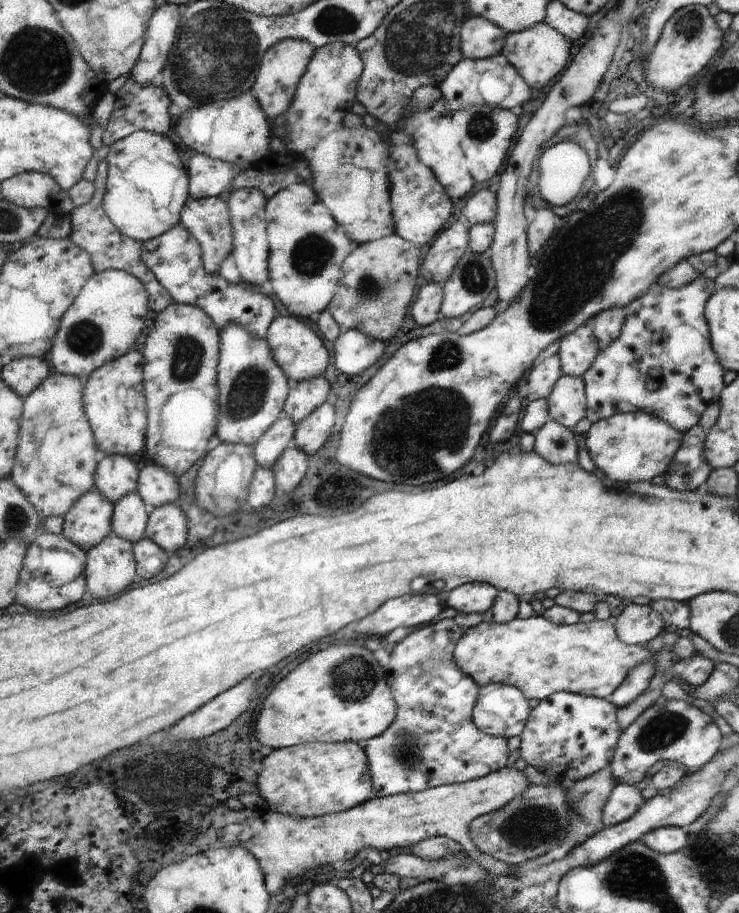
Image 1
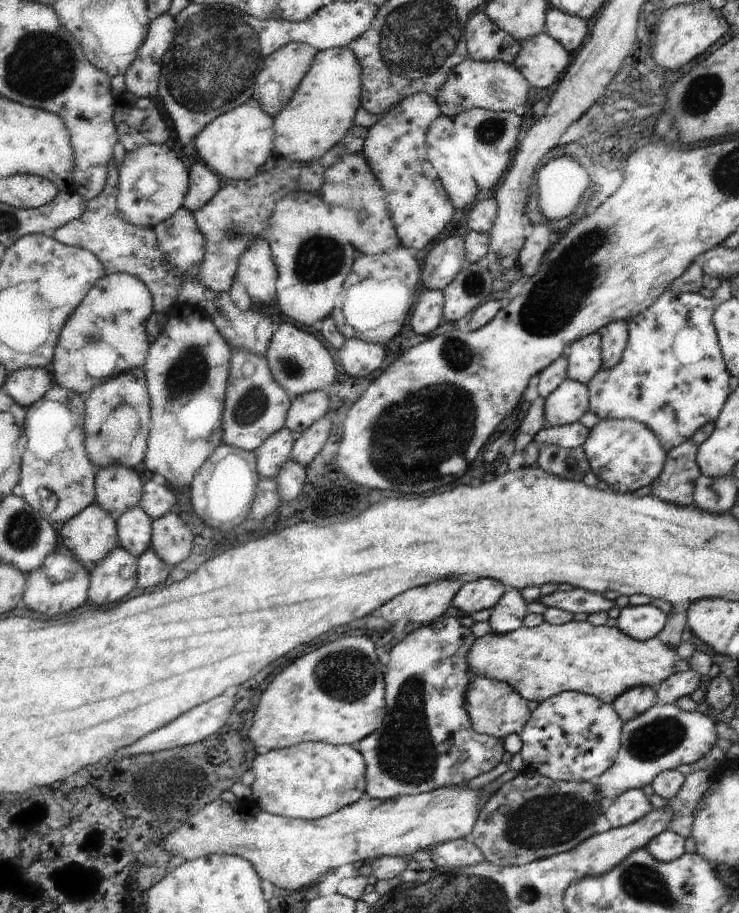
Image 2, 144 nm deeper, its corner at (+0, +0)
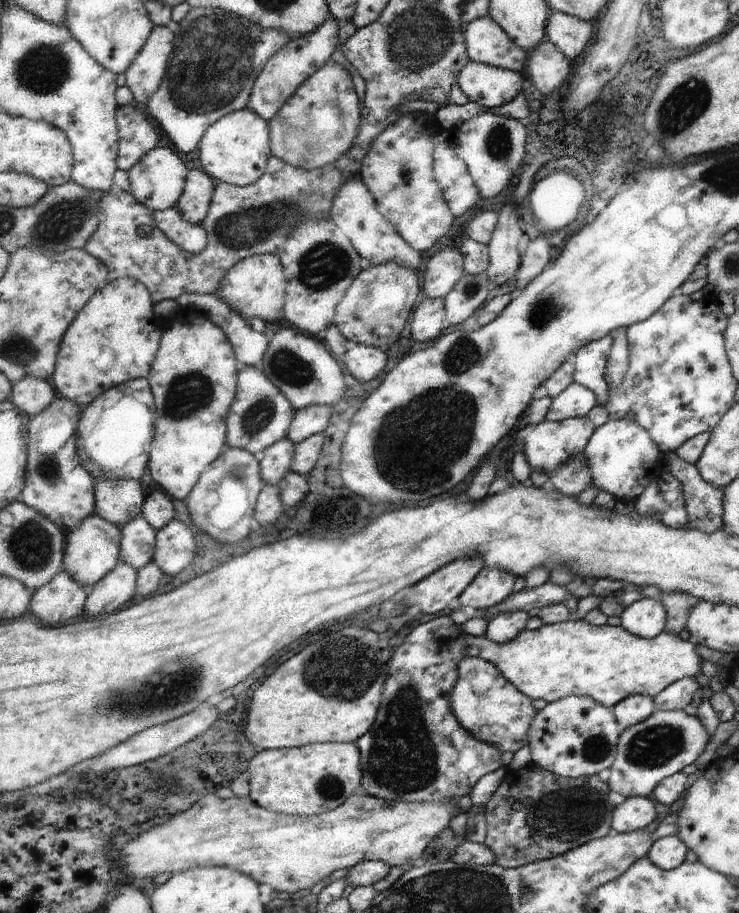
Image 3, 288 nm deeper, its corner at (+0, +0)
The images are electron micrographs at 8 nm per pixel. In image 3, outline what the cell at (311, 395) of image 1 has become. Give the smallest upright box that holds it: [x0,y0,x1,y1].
[289,406,333,444]

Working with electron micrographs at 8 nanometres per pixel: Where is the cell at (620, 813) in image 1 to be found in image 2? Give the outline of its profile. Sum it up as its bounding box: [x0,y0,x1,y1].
[603,788,653,828]

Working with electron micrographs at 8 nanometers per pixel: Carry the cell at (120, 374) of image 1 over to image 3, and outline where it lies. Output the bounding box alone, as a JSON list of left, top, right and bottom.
[79,380,159,480]

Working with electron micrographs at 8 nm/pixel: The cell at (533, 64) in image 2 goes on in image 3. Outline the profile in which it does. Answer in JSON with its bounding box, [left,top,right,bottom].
[525,38,569,94]

